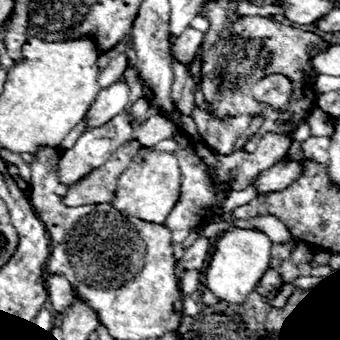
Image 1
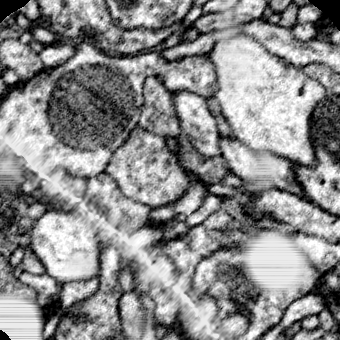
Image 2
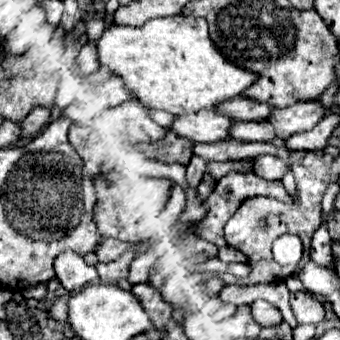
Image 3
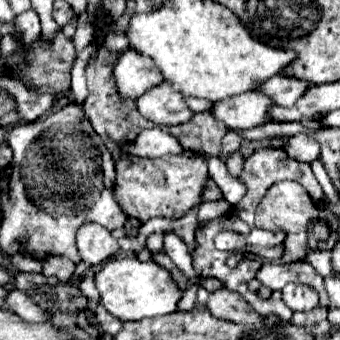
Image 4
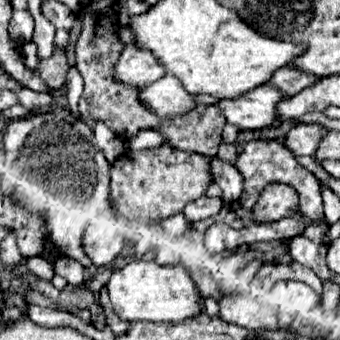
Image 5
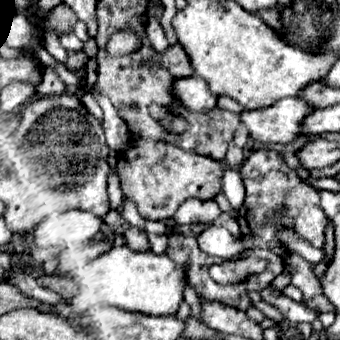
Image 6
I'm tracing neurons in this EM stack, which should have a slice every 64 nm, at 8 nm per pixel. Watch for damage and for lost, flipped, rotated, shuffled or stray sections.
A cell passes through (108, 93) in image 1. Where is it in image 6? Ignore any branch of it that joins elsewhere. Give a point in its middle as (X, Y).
(281, 124)

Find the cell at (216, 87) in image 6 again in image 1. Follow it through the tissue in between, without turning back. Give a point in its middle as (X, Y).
(44, 97)

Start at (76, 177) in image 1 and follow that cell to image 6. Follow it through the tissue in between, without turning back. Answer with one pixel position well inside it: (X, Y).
(192, 92)

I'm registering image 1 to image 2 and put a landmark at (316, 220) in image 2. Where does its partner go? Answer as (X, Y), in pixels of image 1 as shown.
(155, 4)

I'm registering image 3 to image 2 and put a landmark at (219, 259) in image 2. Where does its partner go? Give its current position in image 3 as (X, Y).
(232, 215)

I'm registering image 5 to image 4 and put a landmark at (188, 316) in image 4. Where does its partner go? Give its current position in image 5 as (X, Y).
(195, 320)

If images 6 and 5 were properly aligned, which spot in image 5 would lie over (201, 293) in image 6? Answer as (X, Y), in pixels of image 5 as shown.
(228, 294)

